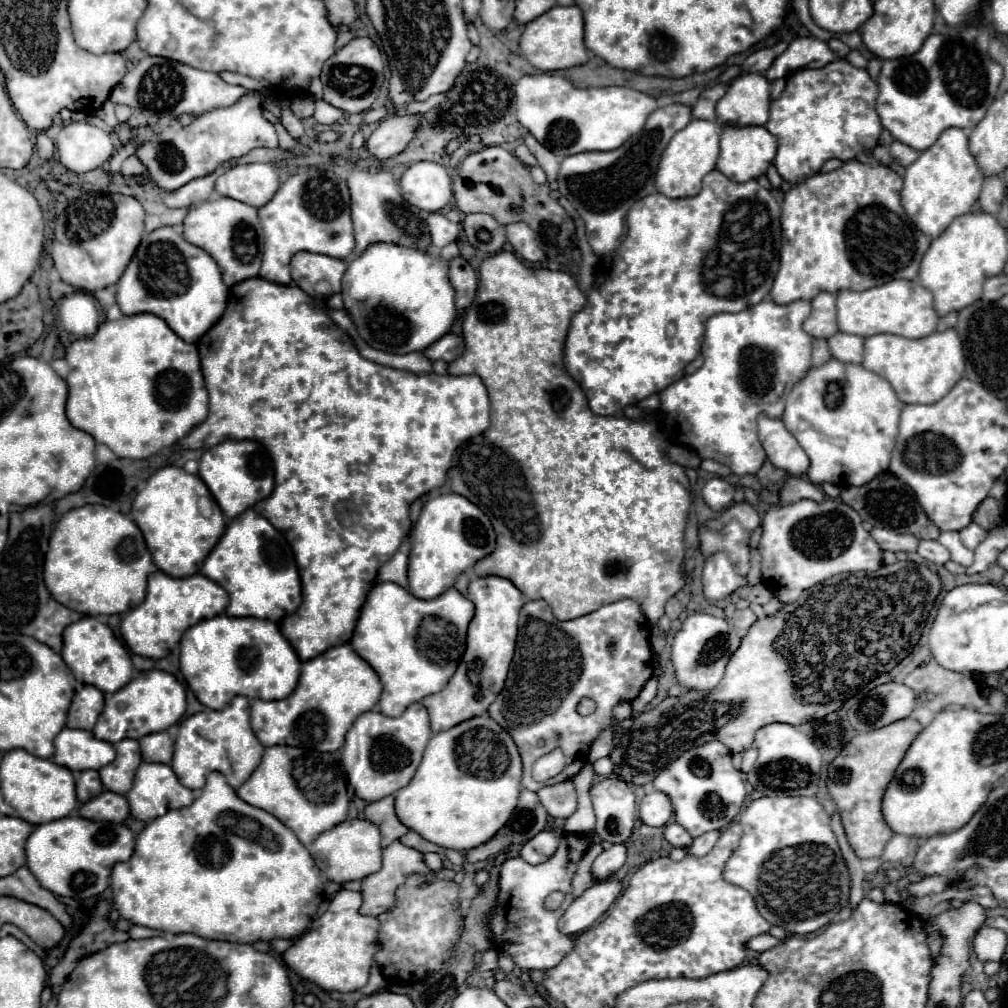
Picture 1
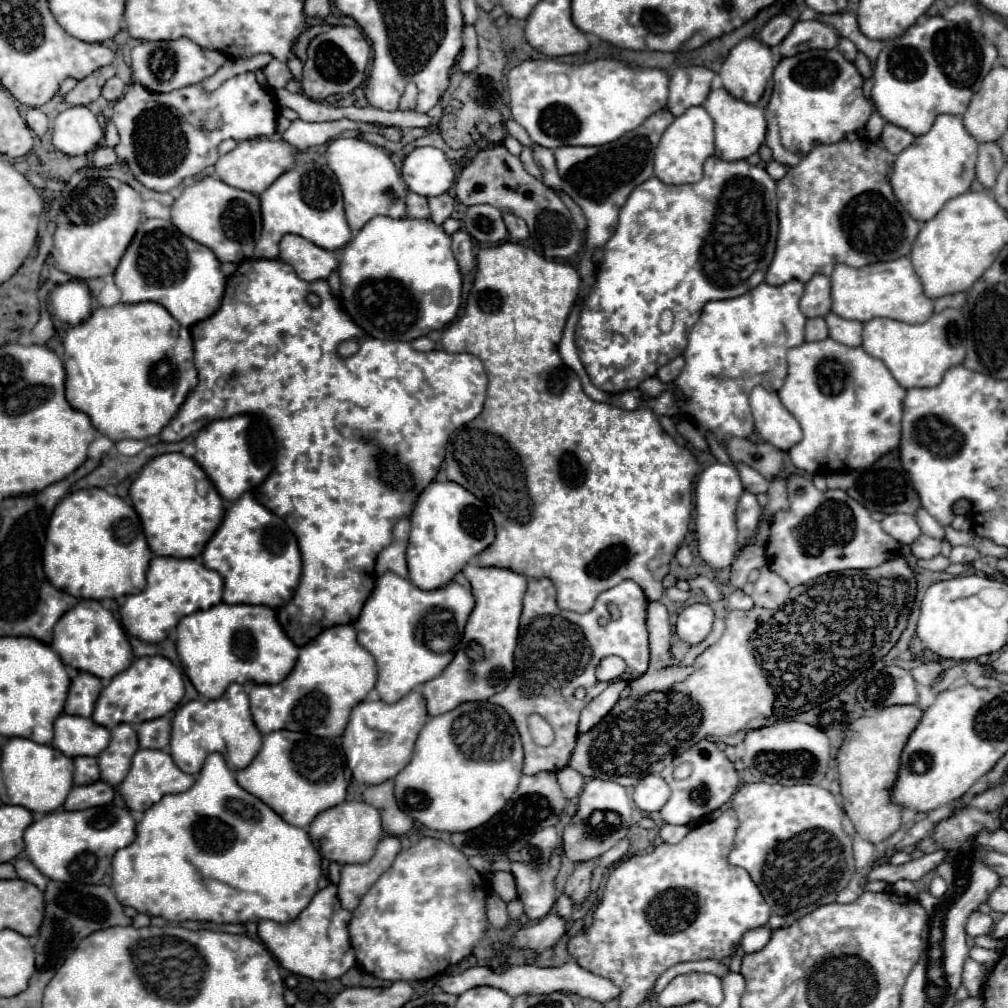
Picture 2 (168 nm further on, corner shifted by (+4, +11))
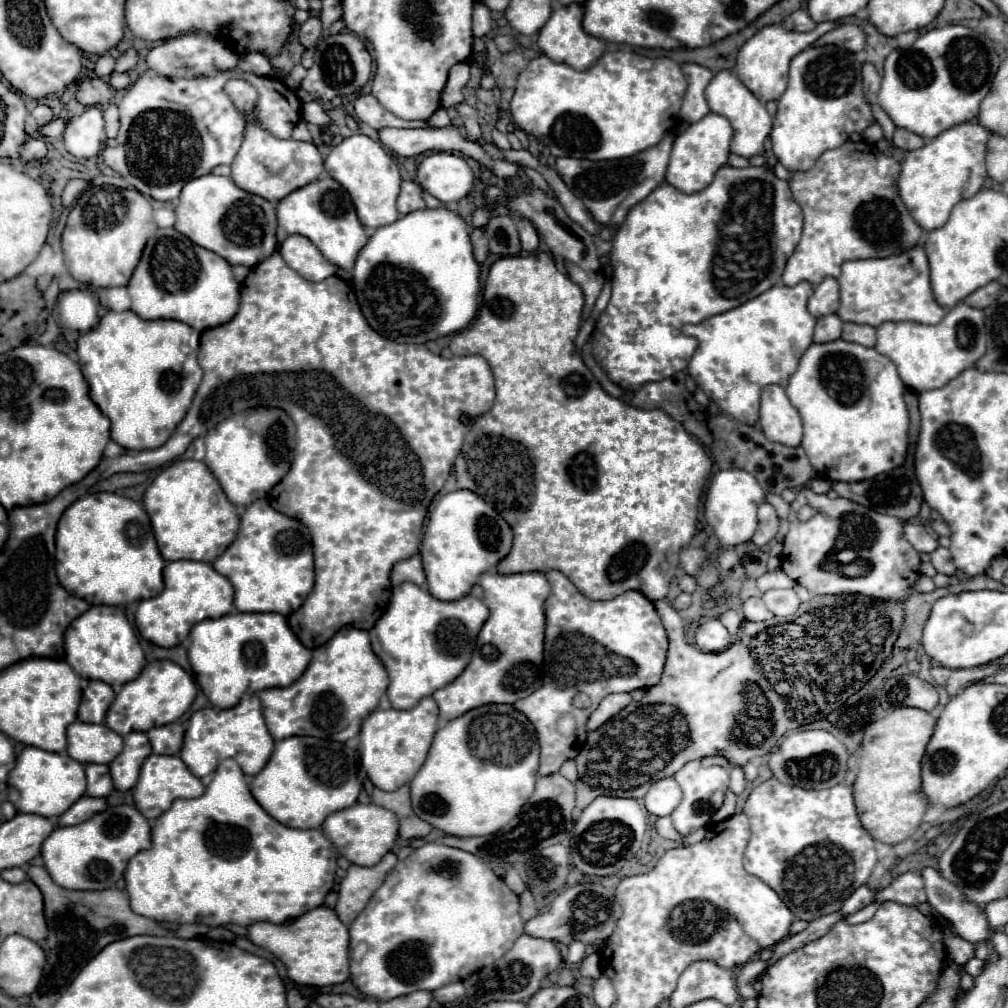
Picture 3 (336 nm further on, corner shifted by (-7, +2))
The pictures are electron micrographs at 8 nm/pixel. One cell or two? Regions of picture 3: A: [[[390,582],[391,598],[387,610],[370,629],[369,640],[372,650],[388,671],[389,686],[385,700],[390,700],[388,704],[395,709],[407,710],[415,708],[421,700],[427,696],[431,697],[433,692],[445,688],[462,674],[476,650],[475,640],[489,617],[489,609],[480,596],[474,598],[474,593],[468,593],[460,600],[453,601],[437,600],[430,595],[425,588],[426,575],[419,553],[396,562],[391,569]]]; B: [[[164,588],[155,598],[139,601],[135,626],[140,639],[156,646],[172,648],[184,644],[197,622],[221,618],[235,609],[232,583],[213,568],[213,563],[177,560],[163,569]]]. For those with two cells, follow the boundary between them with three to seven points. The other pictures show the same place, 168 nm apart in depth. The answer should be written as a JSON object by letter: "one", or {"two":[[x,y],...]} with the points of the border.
{"A":{"two":[[391,587],[403,581],[410,581],[424,588]]},"B":"one"}

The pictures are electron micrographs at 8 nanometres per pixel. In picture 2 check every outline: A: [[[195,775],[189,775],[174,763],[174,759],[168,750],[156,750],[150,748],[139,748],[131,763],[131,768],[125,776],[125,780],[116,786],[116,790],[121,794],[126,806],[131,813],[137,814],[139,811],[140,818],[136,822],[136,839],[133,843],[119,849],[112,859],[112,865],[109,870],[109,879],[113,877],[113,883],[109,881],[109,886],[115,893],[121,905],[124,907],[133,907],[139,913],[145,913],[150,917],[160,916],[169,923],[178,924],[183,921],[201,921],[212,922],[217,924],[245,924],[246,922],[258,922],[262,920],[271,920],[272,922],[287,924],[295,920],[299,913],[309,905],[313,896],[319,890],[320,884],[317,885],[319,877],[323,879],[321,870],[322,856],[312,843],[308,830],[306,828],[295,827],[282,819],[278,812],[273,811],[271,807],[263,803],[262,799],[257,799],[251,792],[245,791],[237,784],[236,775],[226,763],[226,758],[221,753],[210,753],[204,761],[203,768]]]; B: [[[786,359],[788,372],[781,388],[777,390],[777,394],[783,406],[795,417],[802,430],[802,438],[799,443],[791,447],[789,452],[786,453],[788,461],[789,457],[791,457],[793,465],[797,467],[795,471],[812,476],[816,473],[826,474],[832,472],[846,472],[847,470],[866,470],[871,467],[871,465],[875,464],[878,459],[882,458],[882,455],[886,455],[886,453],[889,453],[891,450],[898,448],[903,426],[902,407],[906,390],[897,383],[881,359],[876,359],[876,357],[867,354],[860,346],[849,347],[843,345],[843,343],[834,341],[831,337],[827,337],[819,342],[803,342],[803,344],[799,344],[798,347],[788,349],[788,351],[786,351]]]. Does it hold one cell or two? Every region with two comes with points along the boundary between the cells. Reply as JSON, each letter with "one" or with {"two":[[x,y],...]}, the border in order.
{"A":{"two":[[196,776],[188,789],[182,792],[167,793],[140,813]]},"B":"one"}

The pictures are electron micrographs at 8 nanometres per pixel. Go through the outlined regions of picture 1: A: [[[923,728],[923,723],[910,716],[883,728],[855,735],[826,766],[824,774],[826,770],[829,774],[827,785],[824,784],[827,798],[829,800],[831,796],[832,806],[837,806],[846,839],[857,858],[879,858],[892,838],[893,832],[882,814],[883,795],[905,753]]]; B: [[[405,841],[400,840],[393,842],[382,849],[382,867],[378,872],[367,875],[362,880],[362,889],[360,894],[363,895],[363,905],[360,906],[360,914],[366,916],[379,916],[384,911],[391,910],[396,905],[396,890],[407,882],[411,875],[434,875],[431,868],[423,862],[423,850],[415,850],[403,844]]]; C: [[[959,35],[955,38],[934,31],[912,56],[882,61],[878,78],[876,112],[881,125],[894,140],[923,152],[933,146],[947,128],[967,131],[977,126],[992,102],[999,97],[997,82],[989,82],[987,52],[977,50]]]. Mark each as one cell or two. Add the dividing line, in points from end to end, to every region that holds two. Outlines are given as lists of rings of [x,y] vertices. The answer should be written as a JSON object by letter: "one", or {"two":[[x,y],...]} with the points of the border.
{"A":"one","B":"one","C":"one"}

